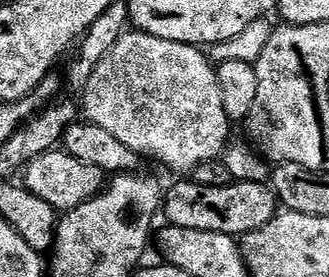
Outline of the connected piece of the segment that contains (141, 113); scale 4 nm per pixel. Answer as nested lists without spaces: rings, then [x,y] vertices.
[[[135,29],[125,30],[124,34],[118,37],[118,41],[114,41],[114,45],[108,50],[106,57],[102,57],[102,61],[98,61],[98,69],[94,69],[94,73],[90,73],[82,92],[82,115],[87,122],[99,125],[101,129],[106,129],[106,133],[110,133],[110,137],[122,141],[122,145],[134,149],[134,153],[147,158],[149,155],[150,158],[157,159],[162,166],[169,167],[172,171],[192,173],[203,162],[219,160],[224,148],[230,143],[230,138],[228,139],[230,120],[226,117],[226,109],[222,109],[222,89],[218,85],[216,67],[207,54],[201,48],[192,47],[188,43],[162,41],[162,37],[147,35],[146,32]]]

